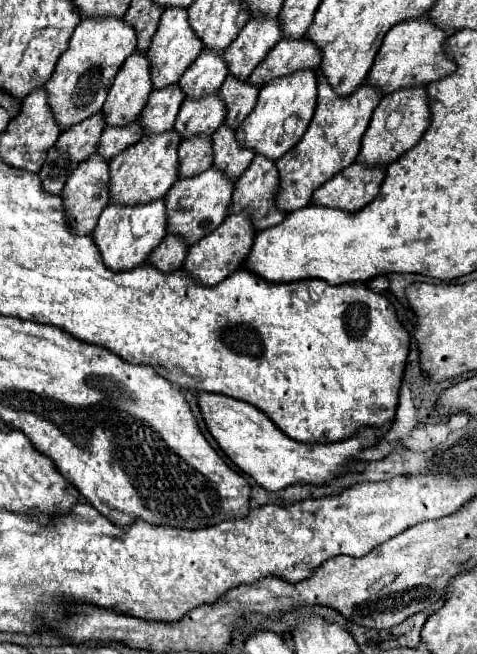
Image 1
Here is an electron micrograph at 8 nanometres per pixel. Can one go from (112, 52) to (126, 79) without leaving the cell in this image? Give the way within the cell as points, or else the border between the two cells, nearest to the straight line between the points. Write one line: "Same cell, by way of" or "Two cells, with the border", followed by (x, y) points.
Two cells, with the border (102, 110), (108, 96), (108, 91), (110, 91), (110, 87), (120, 67), (123, 67), (124, 61), (130, 55), (133, 55), (133, 52), (136, 50)

